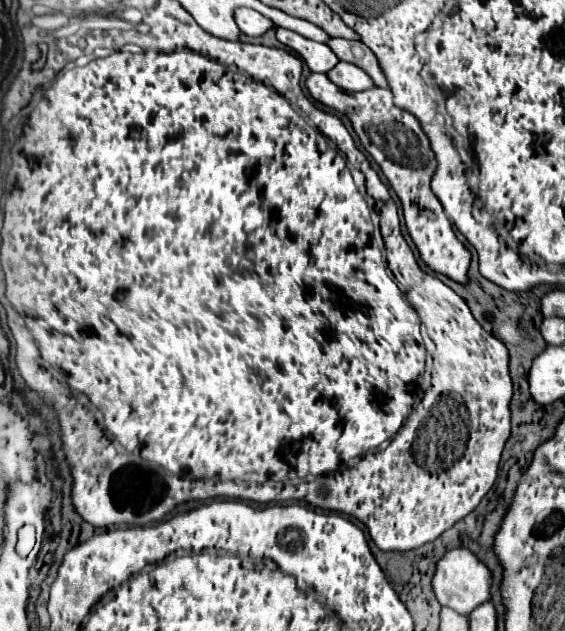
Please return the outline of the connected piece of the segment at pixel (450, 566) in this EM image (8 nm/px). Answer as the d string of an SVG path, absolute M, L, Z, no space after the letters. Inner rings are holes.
M466 547L450 549L436 561L436 571L432 575L432 591L440 605L450 607L460 615L468 615L476 605L490 599L490 571Z

